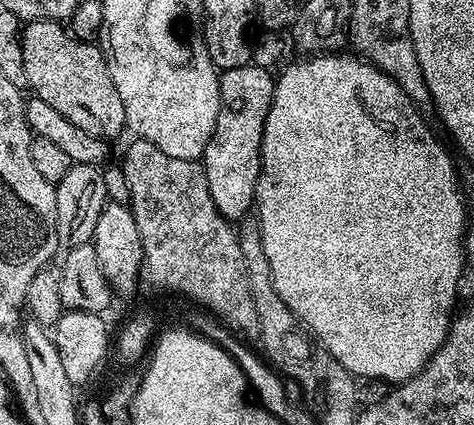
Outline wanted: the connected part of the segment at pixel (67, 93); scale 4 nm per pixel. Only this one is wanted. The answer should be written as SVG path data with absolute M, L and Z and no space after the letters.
M28 21L22 27L22 50L24 51L24 73L29 92L33 96L44 99L51 107L56 107L72 127L80 127L80 131L88 131L88 135L111 139L124 133L126 116L124 102L120 99L120 91L116 91L116 83L112 83L112 75L108 71L106 55L97 44L82 41L75 37L65 24L56 21Z

